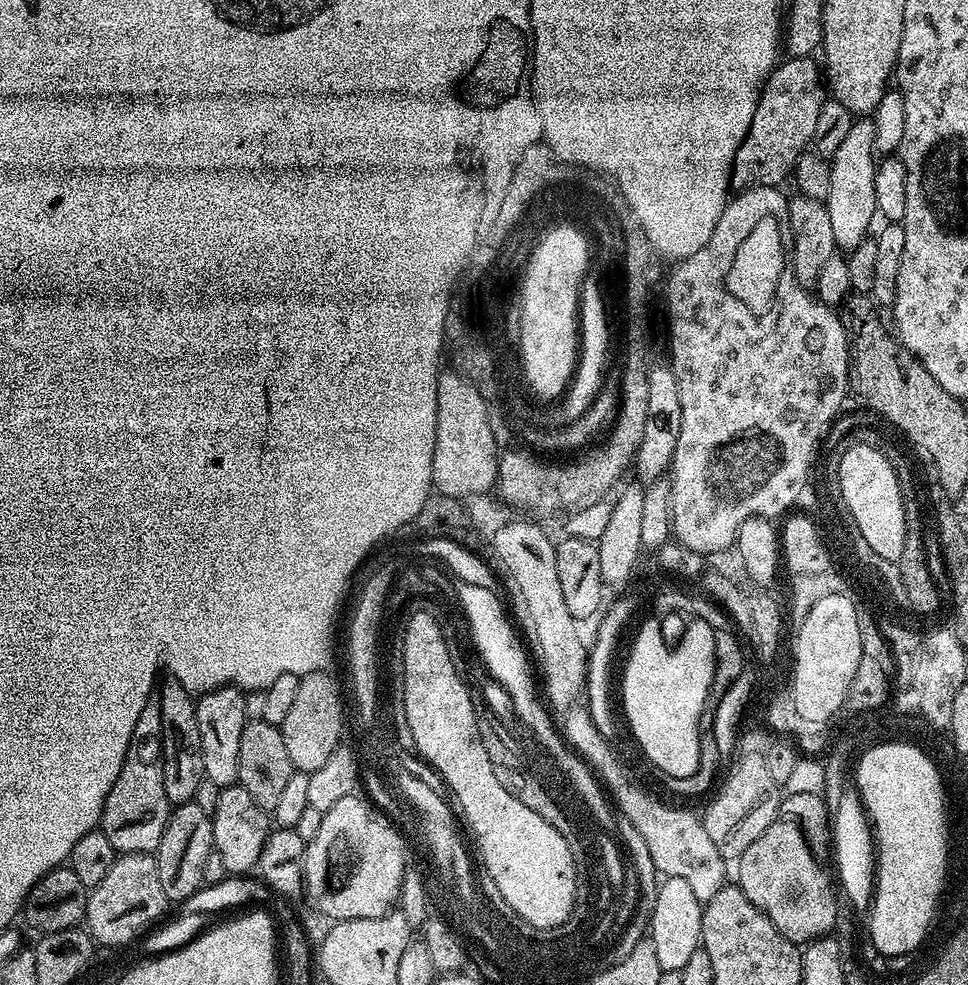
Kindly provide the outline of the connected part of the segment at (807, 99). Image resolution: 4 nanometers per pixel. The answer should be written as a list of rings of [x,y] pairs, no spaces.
[[[809,57],[784,58],[768,75],[756,103],[750,130],[736,151],[732,163],[730,184],[733,189],[743,190],[757,184],[779,185],[779,180],[789,179],[798,158],[809,151],[815,138],[822,95],[822,68]]]

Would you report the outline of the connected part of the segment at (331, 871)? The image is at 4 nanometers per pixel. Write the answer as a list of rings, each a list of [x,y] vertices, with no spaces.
[[[353,794],[346,798],[340,799],[334,806],[330,806],[330,810],[326,810],[322,818],[322,826],[318,826],[318,834],[314,834],[314,838],[310,838],[304,845],[304,883],[302,885],[303,895],[308,895],[308,900],[321,912],[324,916],[329,916],[329,921],[337,920],[353,920],[354,918],[378,918],[386,916],[393,911],[394,905],[400,899],[400,887],[406,881],[406,848],[404,852],[404,840],[401,829],[396,824],[392,825],[374,805],[368,800],[363,800],[360,794]]]

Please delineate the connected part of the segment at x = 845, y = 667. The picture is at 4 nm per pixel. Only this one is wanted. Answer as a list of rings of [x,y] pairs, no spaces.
[[[828,596],[828,600],[820,600],[820,604],[812,608],[806,631],[794,636],[796,645],[792,648],[790,668],[796,671],[796,708],[800,708],[800,716],[808,716],[808,720],[824,720],[824,716],[828,716],[828,712],[844,700],[844,688],[848,688],[848,680],[852,680],[852,672],[856,672],[856,656],[860,656],[862,650],[862,634],[858,630],[858,613],[852,616],[854,608],[848,600],[840,600],[840,596]]]

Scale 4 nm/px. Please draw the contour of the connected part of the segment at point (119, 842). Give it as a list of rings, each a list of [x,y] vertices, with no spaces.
[[[149,698],[146,702],[146,706],[142,706],[142,714],[138,714],[138,722],[134,725],[134,734],[130,734],[130,746],[126,750],[126,758],[118,770],[118,778],[114,782],[110,794],[104,799],[104,812],[100,815],[99,827],[106,834],[106,838],[110,838],[110,846],[114,846],[117,853],[127,854],[130,852],[146,852],[152,854],[155,853],[158,842],[166,830],[169,811],[170,805],[166,798],[166,782],[164,781],[164,747],[162,746],[162,714],[160,713],[160,702],[159,699]]]

